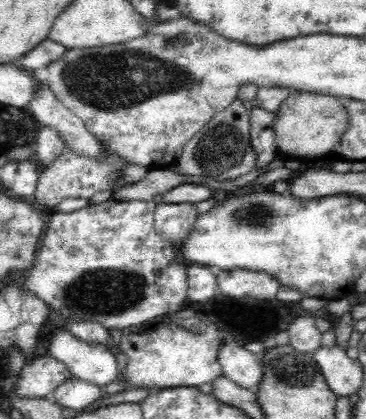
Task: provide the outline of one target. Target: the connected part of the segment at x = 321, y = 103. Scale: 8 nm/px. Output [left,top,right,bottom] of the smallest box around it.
[276,90,350,160]

